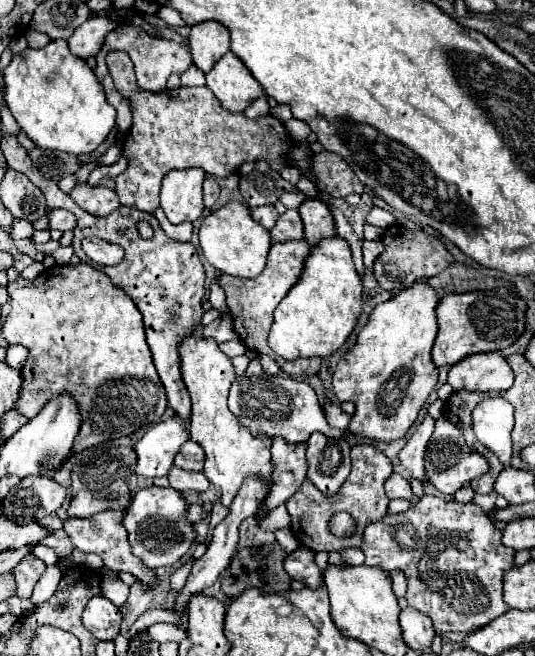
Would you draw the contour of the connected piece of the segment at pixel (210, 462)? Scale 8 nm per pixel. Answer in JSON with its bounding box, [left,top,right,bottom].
[180,335,272,505]

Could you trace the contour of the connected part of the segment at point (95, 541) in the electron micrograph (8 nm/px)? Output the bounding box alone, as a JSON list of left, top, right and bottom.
[64,509,158,589]

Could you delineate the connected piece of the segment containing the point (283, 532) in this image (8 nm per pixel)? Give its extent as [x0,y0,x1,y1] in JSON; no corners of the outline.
[274,528,299,553]

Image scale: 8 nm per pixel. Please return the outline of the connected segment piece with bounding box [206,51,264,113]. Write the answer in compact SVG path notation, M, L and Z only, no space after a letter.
M228 51L214 65L214 69L206 75L206 81L206 85L220 99L220 103L232 113L242 113L252 101L256 101L264 93L260 83L232 51Z

